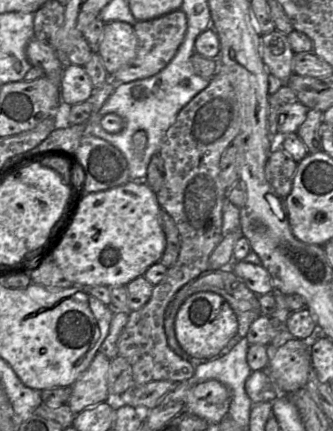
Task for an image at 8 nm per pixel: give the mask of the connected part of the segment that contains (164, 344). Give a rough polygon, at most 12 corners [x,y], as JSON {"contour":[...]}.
{"contour":[[218,68],[162,141],[156,192],[180,251],[117,340],[135,384],[191,380],[164,313],[223,239],[220,160],[237,136]]}

